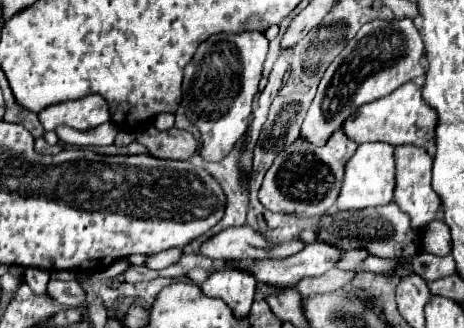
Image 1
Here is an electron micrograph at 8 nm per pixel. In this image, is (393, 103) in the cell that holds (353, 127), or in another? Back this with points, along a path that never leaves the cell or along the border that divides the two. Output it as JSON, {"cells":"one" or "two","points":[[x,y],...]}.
{"cells":"one","points":[[375,121]]}

